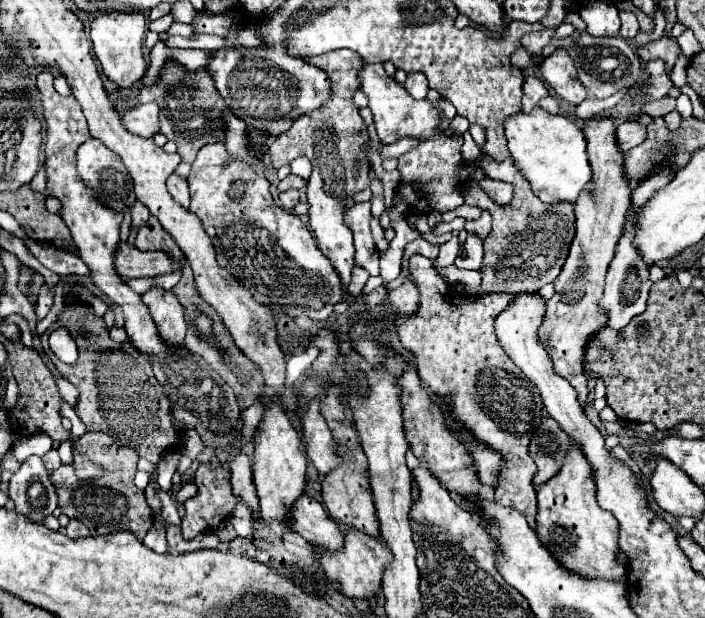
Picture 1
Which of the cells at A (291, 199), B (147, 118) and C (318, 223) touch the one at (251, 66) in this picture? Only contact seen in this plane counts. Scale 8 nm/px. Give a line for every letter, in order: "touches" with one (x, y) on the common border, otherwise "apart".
A: apart
B: apart
C: touches (319, 106)

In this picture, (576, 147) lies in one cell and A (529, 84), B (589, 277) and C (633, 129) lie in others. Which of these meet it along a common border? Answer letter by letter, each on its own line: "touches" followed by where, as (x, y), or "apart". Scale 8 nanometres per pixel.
A: touches (529, 110)
B: touches (587, 158)
C: apart

